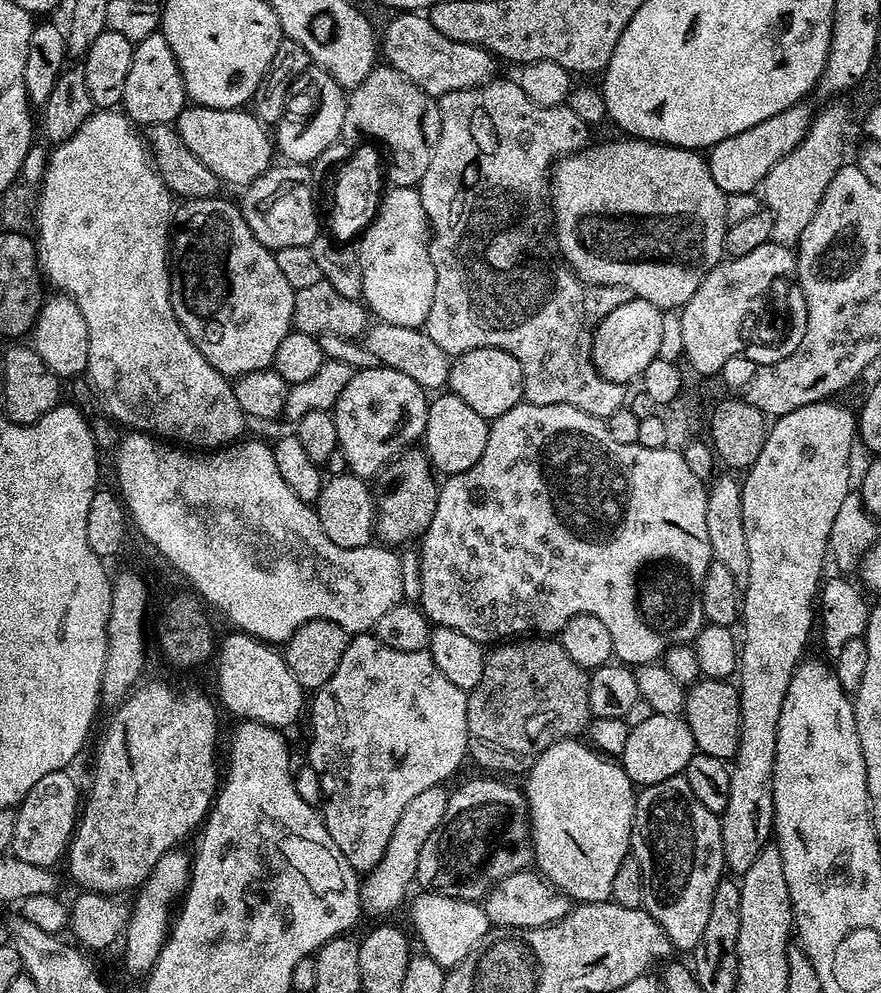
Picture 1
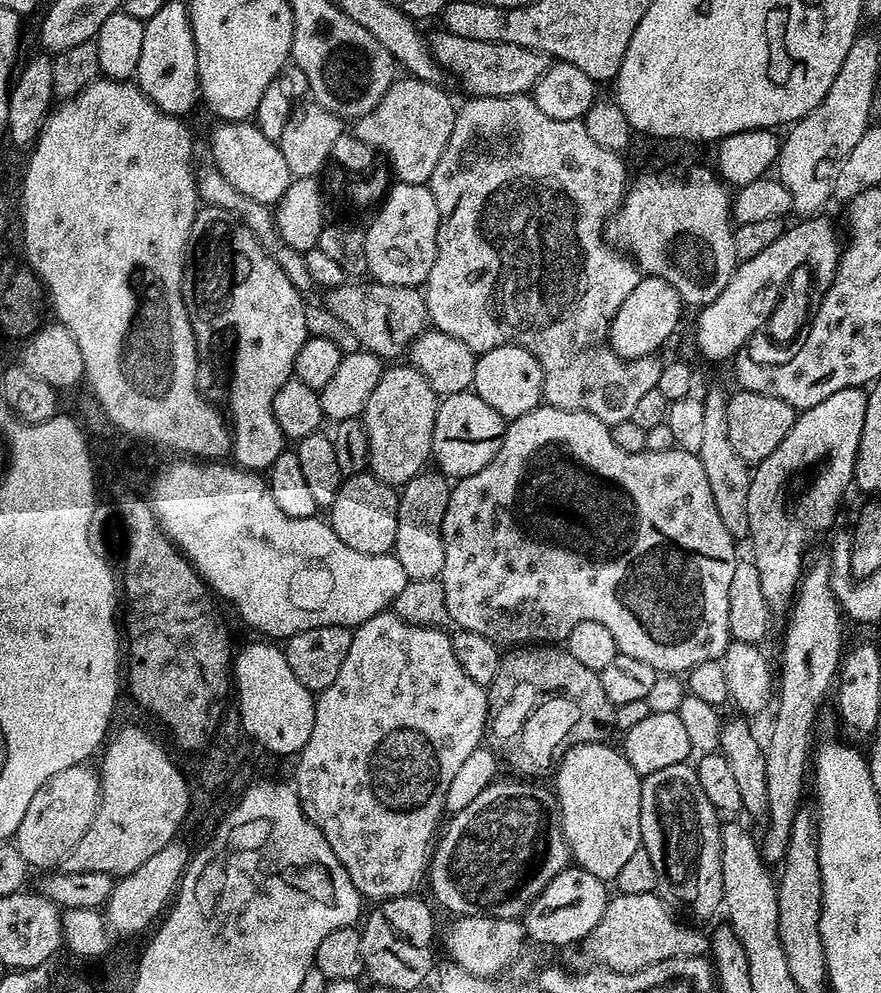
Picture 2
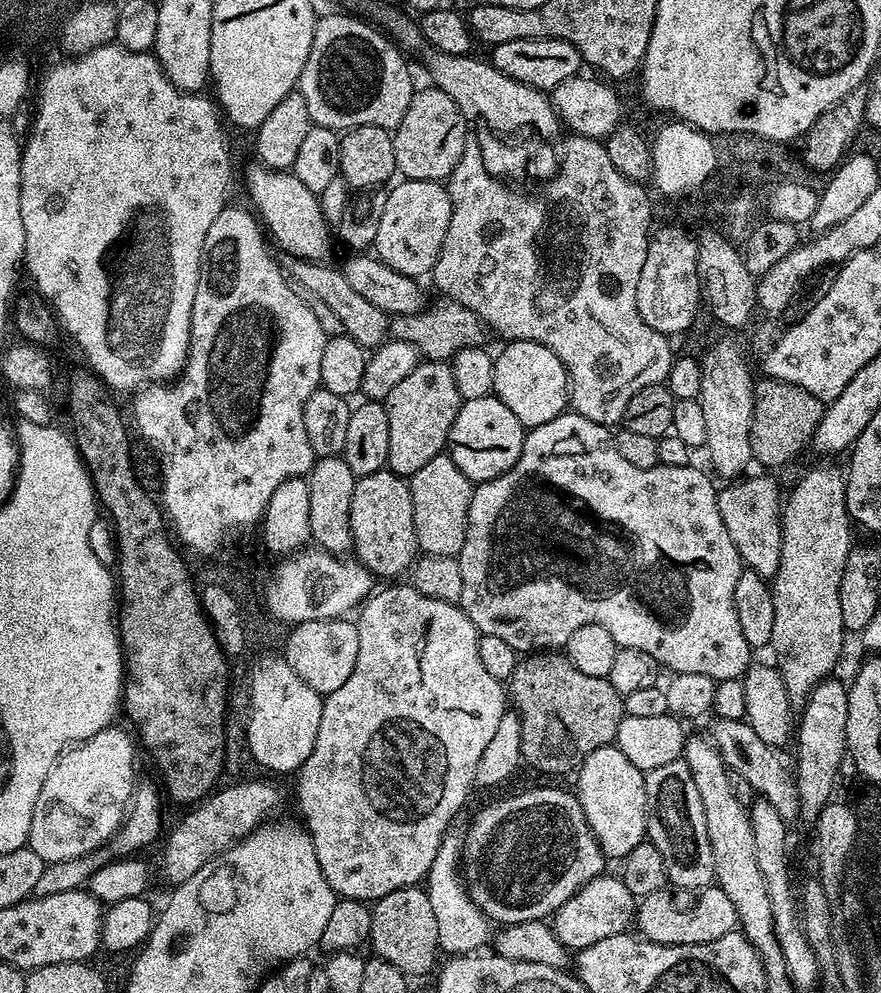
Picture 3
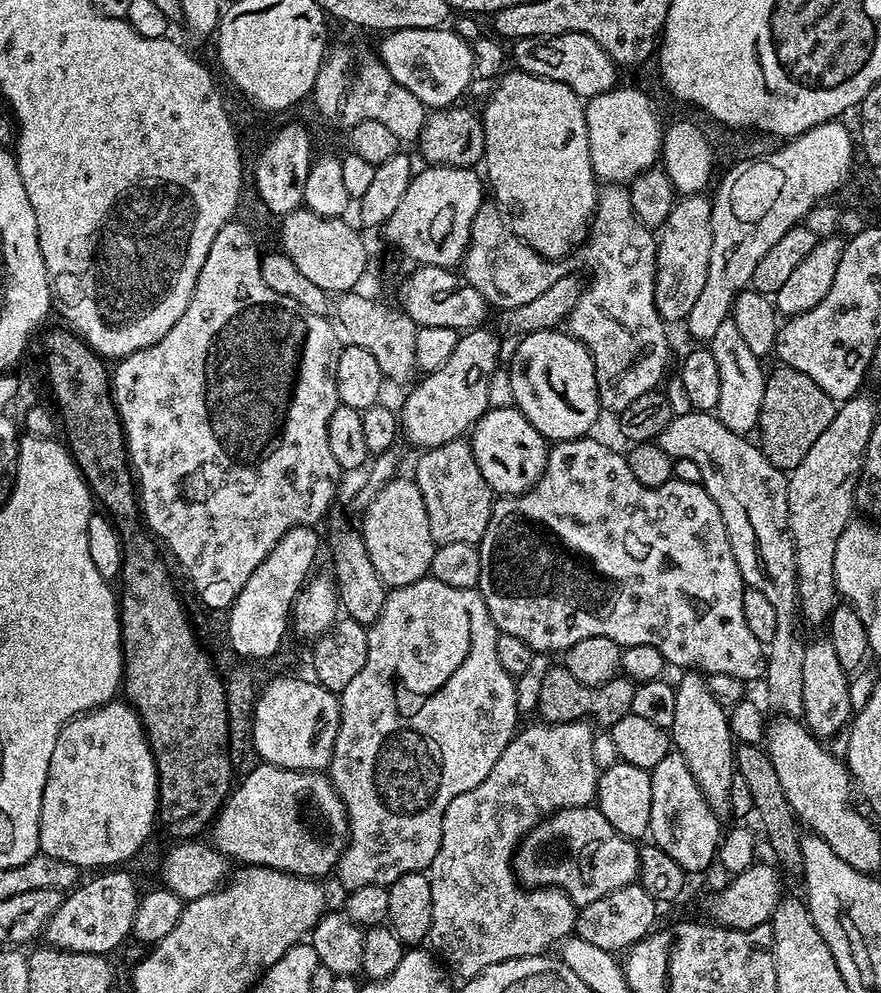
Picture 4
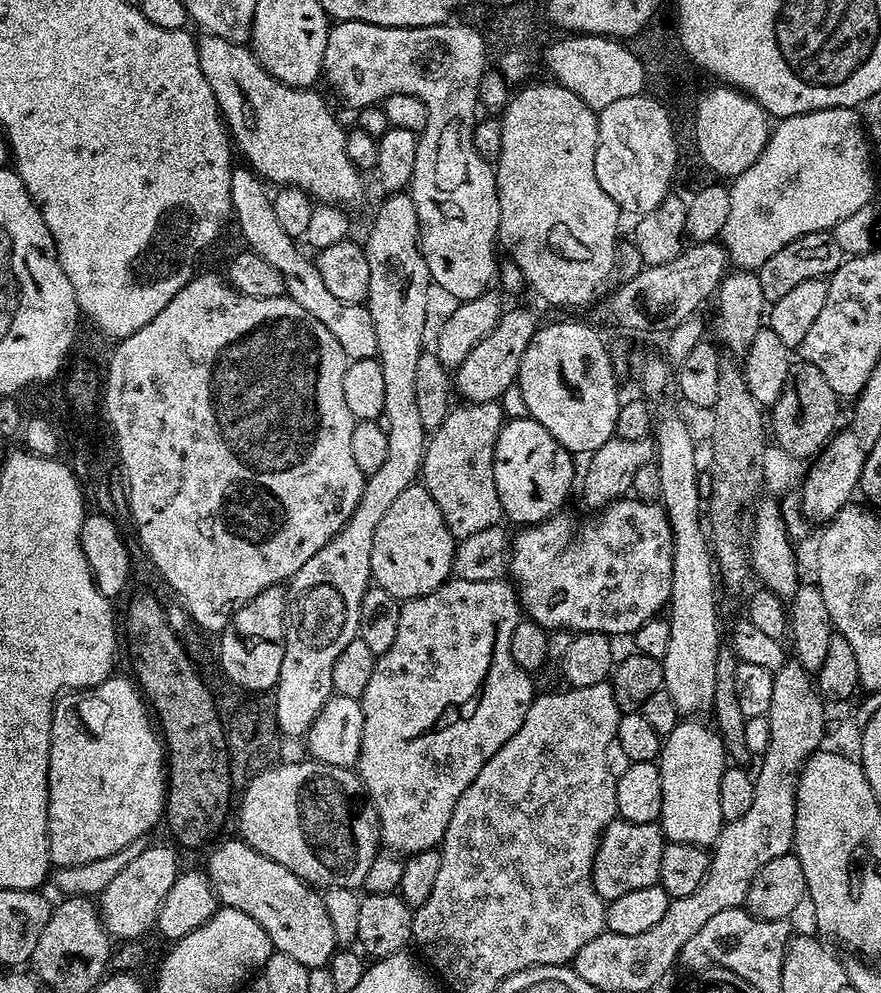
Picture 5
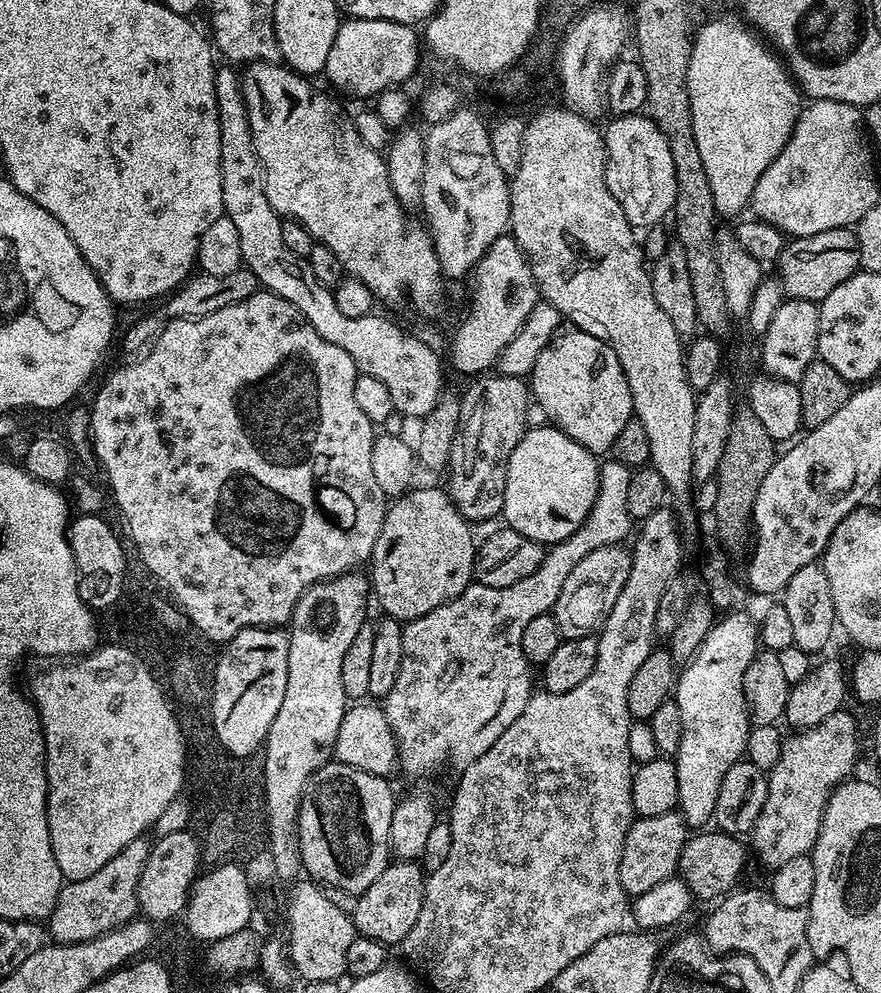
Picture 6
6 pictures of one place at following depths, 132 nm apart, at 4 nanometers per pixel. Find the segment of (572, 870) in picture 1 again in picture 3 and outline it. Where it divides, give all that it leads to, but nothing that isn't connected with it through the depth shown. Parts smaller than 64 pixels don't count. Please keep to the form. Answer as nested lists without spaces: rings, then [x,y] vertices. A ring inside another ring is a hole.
[[[614,746],[594,750],[580,763],[575,776],[575,795],[605,857],[623,858],[634,850],[634,846],[645,843],[648,831],[645,773],[640,772],[634,762],[627,760],[622,750]]]

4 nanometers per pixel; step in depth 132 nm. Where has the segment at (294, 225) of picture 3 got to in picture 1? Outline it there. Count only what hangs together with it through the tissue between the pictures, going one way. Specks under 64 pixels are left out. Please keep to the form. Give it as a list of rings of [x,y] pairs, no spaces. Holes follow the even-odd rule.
[[[185,106],[176,119],[176,133],[186,146],[225,185],[247,186],[267,168],[273,167],[274,140],[269,129],[251,111],[238,108],[202,108]]]

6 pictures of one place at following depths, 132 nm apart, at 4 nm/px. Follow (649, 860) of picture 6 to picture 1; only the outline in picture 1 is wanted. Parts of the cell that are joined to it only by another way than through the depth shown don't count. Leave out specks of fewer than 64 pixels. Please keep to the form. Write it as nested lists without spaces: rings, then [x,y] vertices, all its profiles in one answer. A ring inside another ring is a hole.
[[[503,779],[472,780],[453,791],[448,798],[446,814],[442,814],[442,822],[426,838],[426,846],[422,846],[422,854],[418,854],[418,870],[415,883],[421,889],[437,892],[455,900],[483,901],[493,886],[502,882],[515,872],[523,872],[533,863],[532,842],[530,839],[530,821],[528,819],[528,801],[521,789],[511,788],[503,784]]]

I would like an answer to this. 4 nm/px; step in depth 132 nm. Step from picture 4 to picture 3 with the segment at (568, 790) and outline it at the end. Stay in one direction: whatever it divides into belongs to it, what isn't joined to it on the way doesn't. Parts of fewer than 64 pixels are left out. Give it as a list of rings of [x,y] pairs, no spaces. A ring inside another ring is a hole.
[[[449,830],[434,854],[434,862],[426,877],[426,891],[430,898],[430,910],[434,910],[434,922],[438,922],[440,952],[452,956],[466,956],[481,951],[484,943],[494,936],[493,921],[488,919],[470,898],[462,879],[462,836],[456,830]],[[448,952],[448,953],[446,953]]]

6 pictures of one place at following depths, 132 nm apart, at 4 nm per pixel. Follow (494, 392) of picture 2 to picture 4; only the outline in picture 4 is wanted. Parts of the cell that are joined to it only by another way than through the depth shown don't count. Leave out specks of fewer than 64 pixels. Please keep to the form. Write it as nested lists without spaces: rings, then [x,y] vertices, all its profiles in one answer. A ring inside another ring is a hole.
[[[550,328],[523,337],[517,344],[520,345],[510,365],[515,407],[549,442],[578,440],[589,435],[602,415],[590,350],[567,331]]]

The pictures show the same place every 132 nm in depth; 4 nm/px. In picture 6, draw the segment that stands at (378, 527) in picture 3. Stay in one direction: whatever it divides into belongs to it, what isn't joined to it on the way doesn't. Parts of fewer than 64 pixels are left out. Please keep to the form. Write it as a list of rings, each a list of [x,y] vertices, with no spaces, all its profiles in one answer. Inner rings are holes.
[[[443,487],[416,488],[395,497],[387,505],[382,522],[382,530],[378,534],[378,542],[374,542],[374,550],[370,561],[370,588],[374,600],[380,603],[385,617],[407,622],[422,618],[422,614],[430,614],[438,606],[458,598],[462,590],[473,583],[474,562],[478,547],[477,537],[472,537],[469,521],[456,508],[456,503]]]

